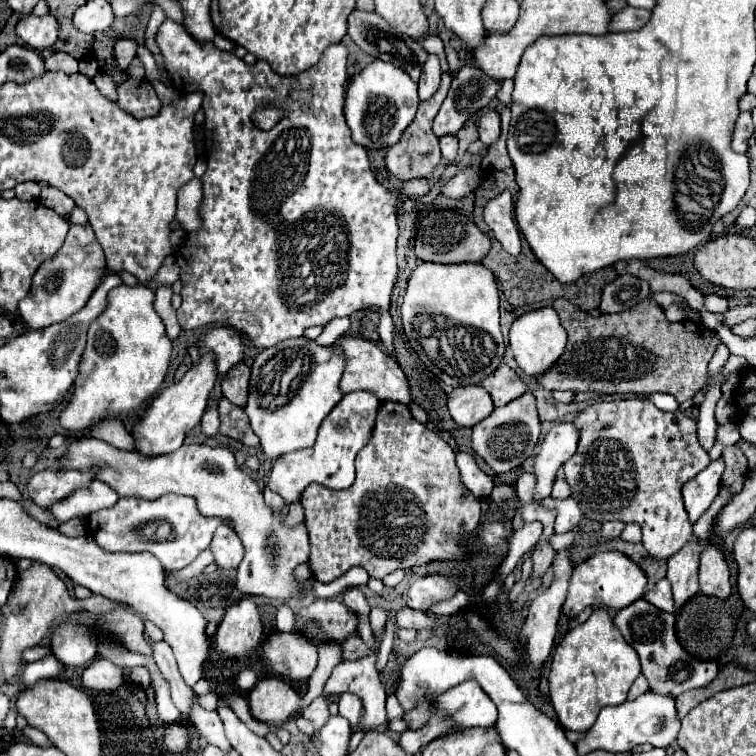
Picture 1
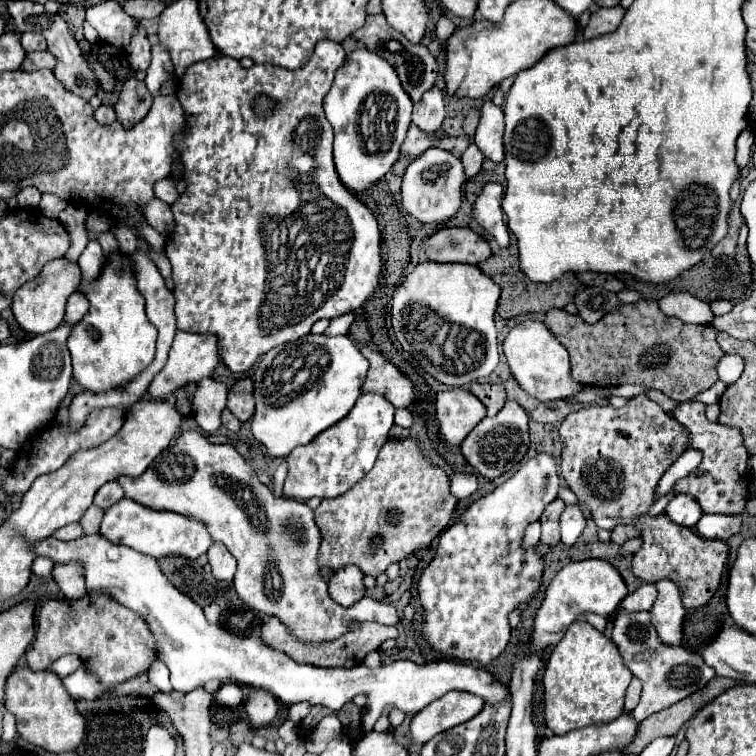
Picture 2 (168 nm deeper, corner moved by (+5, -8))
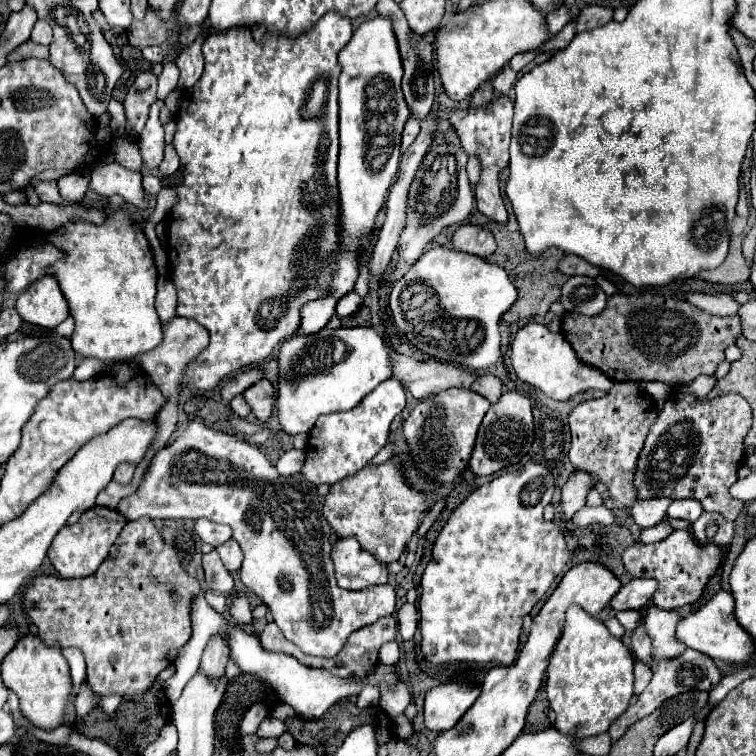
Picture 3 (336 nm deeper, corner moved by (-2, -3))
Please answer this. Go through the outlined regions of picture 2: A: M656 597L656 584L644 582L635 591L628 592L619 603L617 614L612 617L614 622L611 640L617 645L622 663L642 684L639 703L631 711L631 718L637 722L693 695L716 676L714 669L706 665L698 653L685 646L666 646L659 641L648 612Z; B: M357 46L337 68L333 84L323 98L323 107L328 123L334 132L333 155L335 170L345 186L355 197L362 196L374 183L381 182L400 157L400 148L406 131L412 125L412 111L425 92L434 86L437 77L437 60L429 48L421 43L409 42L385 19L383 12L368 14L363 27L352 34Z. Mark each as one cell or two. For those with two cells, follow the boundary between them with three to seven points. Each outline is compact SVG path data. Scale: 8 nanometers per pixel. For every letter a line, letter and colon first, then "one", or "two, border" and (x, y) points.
A: two, border (618, 610), (621, 609), (628, 612), (644, 610), (647, 612)
B: two, border (357, 45), (374, 50), (391, 65), (396, 72), (402, 89), (413, 103)

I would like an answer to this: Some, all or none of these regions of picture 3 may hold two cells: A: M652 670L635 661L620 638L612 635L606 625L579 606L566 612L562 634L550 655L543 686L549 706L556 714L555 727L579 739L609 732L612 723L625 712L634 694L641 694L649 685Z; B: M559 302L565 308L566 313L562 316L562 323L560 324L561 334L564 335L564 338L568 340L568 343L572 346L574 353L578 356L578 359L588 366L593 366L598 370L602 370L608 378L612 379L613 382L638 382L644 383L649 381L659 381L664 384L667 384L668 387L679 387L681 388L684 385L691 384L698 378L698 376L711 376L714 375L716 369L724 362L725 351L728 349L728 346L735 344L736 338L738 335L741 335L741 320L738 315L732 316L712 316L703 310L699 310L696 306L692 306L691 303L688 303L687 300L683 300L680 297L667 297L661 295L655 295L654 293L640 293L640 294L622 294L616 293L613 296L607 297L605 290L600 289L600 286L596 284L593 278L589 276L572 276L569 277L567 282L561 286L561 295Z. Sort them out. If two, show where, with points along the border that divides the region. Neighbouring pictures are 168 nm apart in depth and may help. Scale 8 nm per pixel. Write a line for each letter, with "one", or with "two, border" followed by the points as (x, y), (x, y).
A: two, border (635, 661), (632, 667), (634, 678), (633, 691), (635, 693)
B: two, border (607, 297), (605, 305), (595, 315), (591, 316), (569, 311), (566, 313)

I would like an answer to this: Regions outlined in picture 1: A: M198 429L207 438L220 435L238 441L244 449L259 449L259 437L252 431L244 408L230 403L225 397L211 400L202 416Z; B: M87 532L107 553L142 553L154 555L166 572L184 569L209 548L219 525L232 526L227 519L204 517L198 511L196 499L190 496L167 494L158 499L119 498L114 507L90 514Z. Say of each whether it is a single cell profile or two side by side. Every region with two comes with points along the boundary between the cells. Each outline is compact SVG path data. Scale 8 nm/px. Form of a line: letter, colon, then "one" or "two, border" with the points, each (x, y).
A: two, border (217, 401), (216, 410), (219, 421), (219, 434)
B: one

